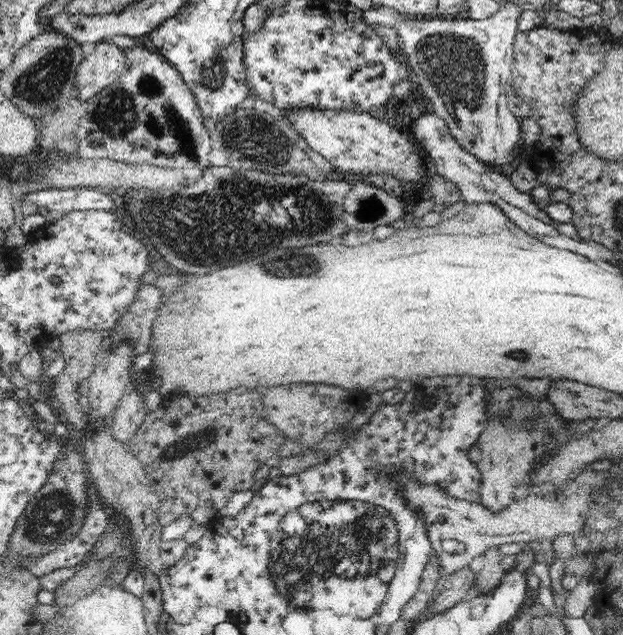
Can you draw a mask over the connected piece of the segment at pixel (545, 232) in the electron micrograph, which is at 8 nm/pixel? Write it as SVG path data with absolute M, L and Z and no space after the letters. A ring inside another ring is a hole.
M433 112L420 116L413 127L413 136L424 148L430 164L436 170L442 186L456 186L462 193L462 199L468 203L474 201L496 201L508 217L514 219L522 229L530 235L542 240L549 245L558 248L570 249L570 251L582 252L582 246L586 246L586 239L578 234L578 229L573 221L561 223L554 220L550 213L536 207L536 202L530 194L520 193L513 185L514 179L494 173L474 153L462 147L462 143L454 137L447 123Z

